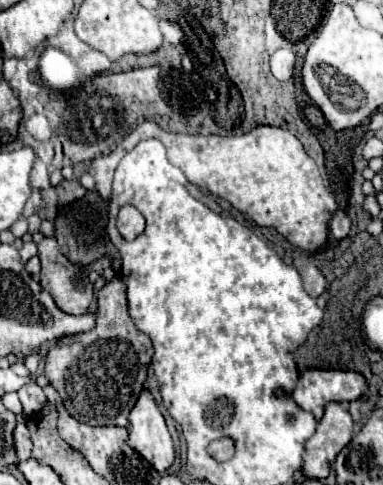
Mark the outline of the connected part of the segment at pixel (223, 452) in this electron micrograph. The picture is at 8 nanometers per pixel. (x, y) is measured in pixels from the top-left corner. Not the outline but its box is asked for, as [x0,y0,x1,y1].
[208,437,234,460]

